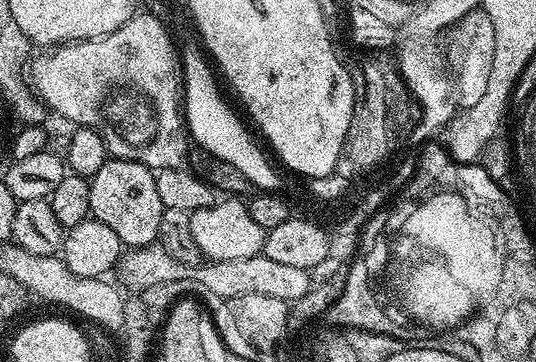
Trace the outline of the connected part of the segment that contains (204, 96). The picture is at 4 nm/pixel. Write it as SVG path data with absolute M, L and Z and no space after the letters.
M191 48L182 49L181 52L181 80L185 85L185 123L189 129L190 139L194 143L196 140L209 155L224 160L231 168L236 168L249 183L259 187L256 189L278 189L275 187L279 184L279 176L275 173L274 166L267 161L268 153L266 151L263 153L255 145L255 140L247 133L246 126L235 117L234 110L223 101L223 96L215 85L216 73L205 59L204 53L200 52L194 52Z

